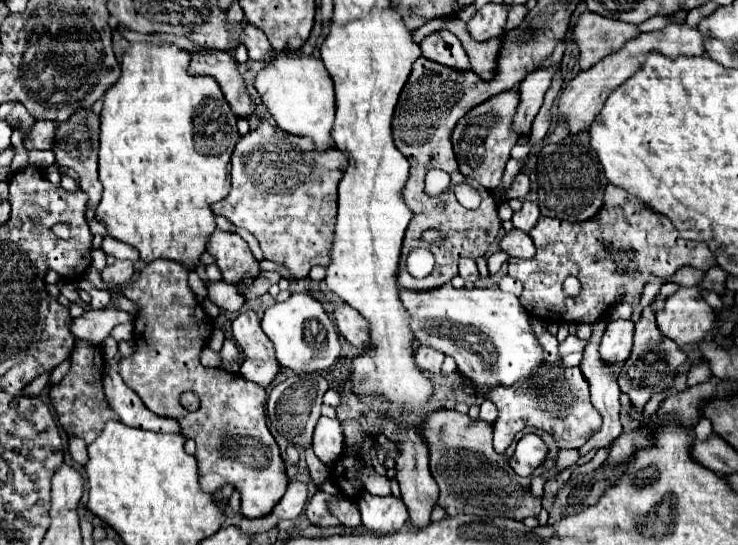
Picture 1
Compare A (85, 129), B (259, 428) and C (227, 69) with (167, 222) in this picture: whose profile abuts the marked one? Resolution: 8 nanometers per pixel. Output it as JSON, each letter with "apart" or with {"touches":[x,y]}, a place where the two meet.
{"A":{"touches":[99,179]},"B":{"touches":[170,259]},"C":{"touches":[216,83]}}

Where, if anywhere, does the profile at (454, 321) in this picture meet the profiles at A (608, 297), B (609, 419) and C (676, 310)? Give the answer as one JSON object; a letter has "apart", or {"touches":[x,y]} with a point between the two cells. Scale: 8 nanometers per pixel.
{"A":{"touches":[524,307]},"B":"apart","C":"apart"}

